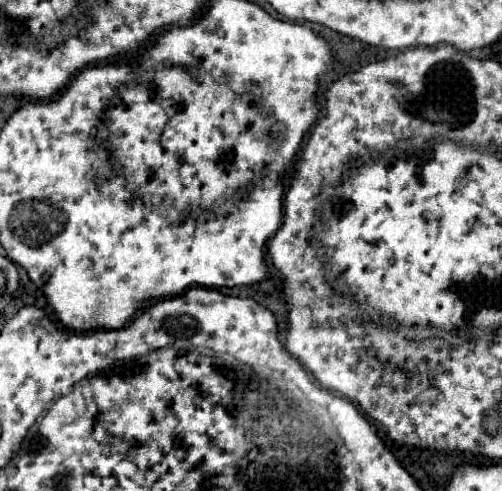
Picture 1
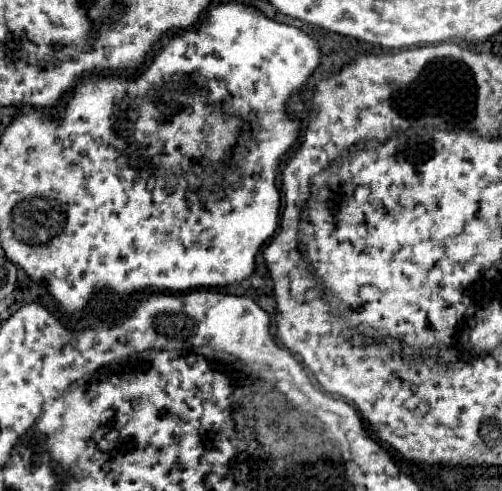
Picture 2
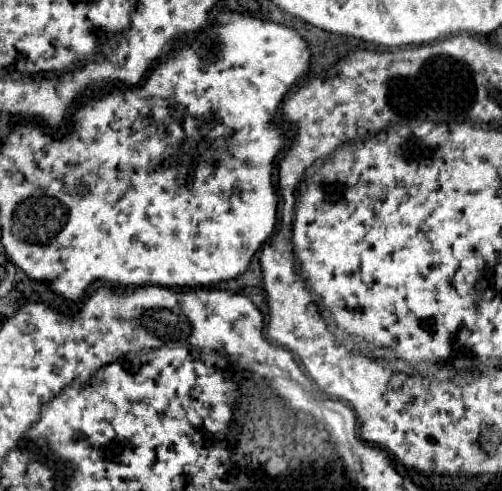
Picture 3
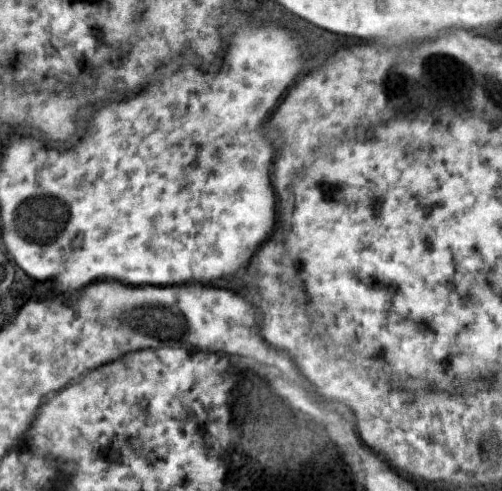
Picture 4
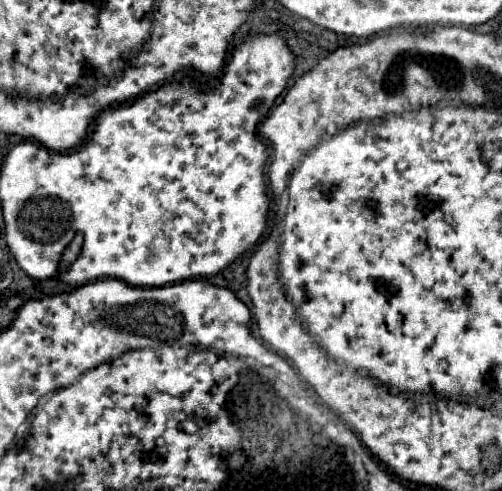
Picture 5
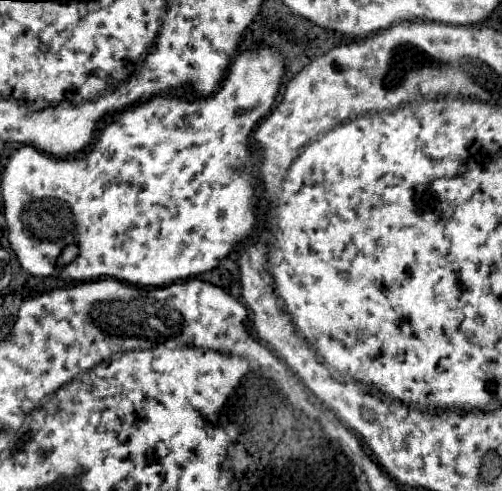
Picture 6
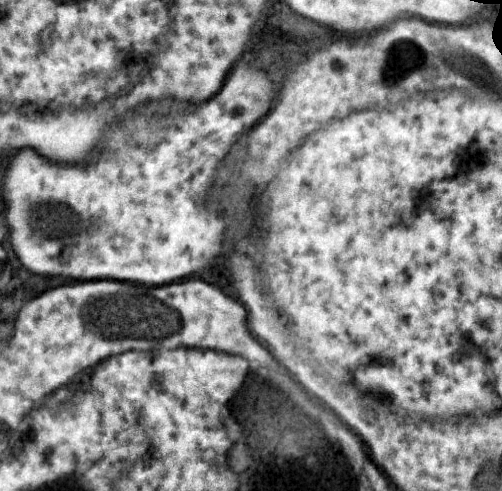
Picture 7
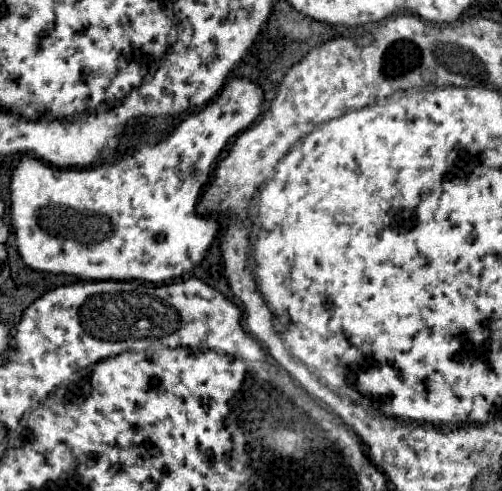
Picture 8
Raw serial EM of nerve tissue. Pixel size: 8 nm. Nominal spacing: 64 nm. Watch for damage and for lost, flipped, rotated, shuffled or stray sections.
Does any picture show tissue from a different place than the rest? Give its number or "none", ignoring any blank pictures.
none

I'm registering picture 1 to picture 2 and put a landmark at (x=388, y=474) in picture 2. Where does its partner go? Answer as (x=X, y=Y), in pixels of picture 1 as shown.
(x=388, y=474)

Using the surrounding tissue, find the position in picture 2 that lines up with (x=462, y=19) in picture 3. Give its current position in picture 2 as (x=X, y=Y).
(x=462, y=19)

